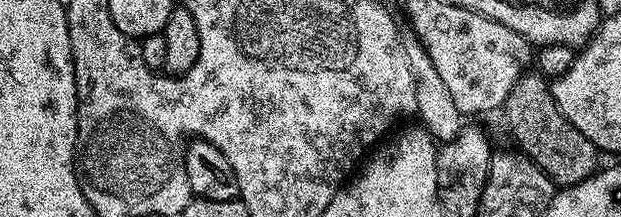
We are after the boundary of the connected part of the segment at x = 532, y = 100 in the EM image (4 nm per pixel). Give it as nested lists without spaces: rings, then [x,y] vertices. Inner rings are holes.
[[[541,74],[521,75],[508,93],[502,113],[508,125],[526,154],[537,164],[557,186],[570,186],[586,180],[599,168],[600,152],[582,133],[559,111],[556,101],[550,96],[547,80]]]

